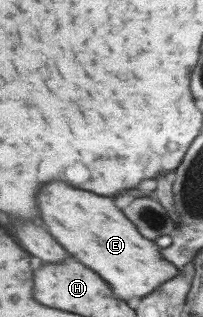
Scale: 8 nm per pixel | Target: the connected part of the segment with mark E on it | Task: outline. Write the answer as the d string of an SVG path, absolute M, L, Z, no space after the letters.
M56 181L56 185L48 185L48 189L44 189L44 193L40 193L40 209L42 209L42 217L44 217L44 221L46 221L46 225L48 225L48 229L50 229L50 233L78 259L78 261L82 261L84 265L88 265L90 269L94 269L96 273L100 273L100 277L103 277L108 281L108 285L114 289L114 295L116 297L120 297L120 299L124 299L124 301L130 301L130 299L136 299L139 297L140 300L150 293L156 292L156 289L160 288L160 285L164 285L166 281L170 281L170 279L174 279L174 277L178 277L182 272L180 268L178 268L174 263L167 261L164 255L162 255L162 248L150 238L144 237L144 234L140 233L139 229L136 229L136 225L122 213L122 211L116 207L116 203L114 203L114 199L110 199L110 197L100 197L100 195L96 195L96 193L88 193L88 191L82 191L82 189L74 189L74 187L70 187L70 185L66 185L66 183L60 183L60 181Z

